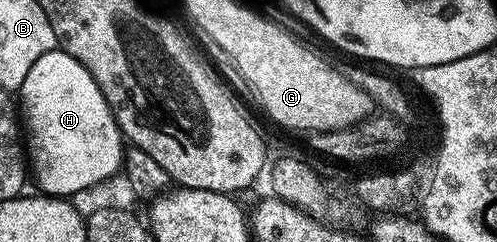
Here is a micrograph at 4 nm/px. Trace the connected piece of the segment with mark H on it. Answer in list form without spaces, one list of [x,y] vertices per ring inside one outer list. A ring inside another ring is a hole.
[[[63,48],[42,55],[26,71],[18,101],[26,126],[26,157],[41,194],[72,199],[75,193],[92,189],[121,172],[126,141],[120,125],[90,71]]]

